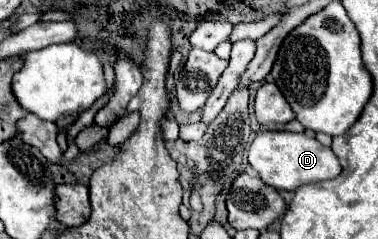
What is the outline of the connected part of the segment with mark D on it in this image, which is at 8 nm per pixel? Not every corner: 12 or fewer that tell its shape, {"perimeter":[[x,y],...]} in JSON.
{"perimeter":[[290,131],[258,133],[248,163],[296,191],[342,171],[330,147]]}

